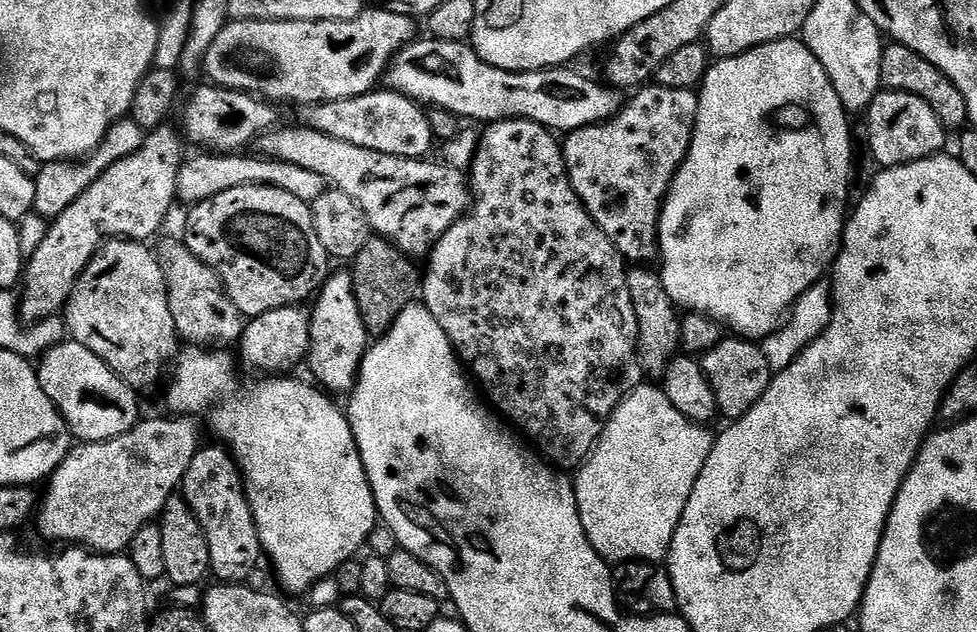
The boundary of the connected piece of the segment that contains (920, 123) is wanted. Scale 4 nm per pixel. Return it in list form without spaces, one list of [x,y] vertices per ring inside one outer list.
[[[881,90],[872,100],[866,119],[868,119],[868,146],[866,148],[877,160],[881,169],[918,162],[945,151],[944,123],[938,118],[938,114],[934,114],[934,110],[930,110],[926,102],[922,102],[922,98],[914,94]]]

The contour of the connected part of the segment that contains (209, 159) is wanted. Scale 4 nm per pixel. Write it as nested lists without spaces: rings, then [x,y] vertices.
[[[205,154],[206,156],[196,156],[185,159],[184,165],[180,167],[178,174],[178,190],[176,195],[179,203],[184,206],[200,204],[204,200],[214,198],[218,194],[222,194],[226,190],[234,190],[238,186],[250,186],[251,184],[265,184],[271,188],[278,190],[286,190],[286,194],[294,194],[294,198],[302,198],[302,202],[308,205],[313,204],[323,192],[329,191],[330,185],[328,181],[322,178],[322,174],[314,174],[310,170],[306,170],[302,166],[294,166],[290,162],[282,162],[281,160],[269,160],[259,154],[246,156],[248,154]]]

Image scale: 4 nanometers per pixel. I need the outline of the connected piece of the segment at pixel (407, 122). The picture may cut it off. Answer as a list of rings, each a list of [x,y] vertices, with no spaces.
[[[373,90],[358,98],[342,98],[325,104],[305,104],[299,109],[299,123],[305,128],[313,128],[322,134],[330,134],[330,138],[342,138],[342,142],[351,142],[354,146],[362,146],[366,150],[378,150],[378,154],[390,154],[411,160],[427,157],[432,144],[434,145],[428,112],[417,101],[411,100],[400,92],[380,91]]]

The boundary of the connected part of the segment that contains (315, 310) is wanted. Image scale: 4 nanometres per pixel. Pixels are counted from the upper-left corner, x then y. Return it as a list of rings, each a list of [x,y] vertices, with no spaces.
[[[335,271],[329,275],[313,303],[310,315],[311,346],[306,362],[313,379],[329,393],[349,393],[355,387],[370,342],[370,333],[361,316],[349,271]]]

